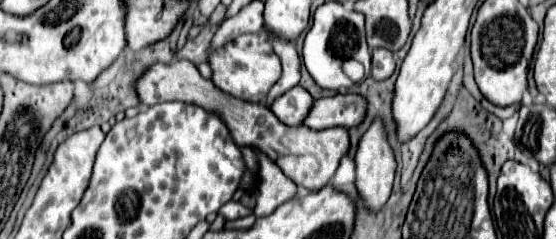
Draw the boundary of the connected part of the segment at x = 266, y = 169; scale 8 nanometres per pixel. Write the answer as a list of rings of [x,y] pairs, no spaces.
[[[254,149],[259,161],[261,161],[261,169],[259,169],[259,177],[257,177],[257,187],[255,187],[255,197],[257,197],[257,205],[255,205],[255,215],[263,217],[271,211],[277,209],[279,203],[285,203],[287,199],[293,199],[293,195],[299,191],[295,183],[291,183],[291,179],[287,179],[283,175],[283,171],[279,171],[279,167],[275,167],[271,163],[271,159],[267,159],[264,153],[258,149]]]

